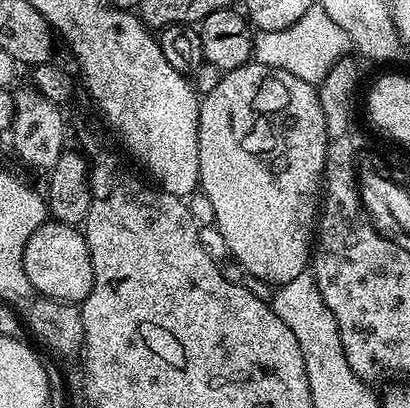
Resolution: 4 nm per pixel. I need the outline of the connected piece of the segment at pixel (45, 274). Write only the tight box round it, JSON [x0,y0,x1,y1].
[24,221,94,305]

